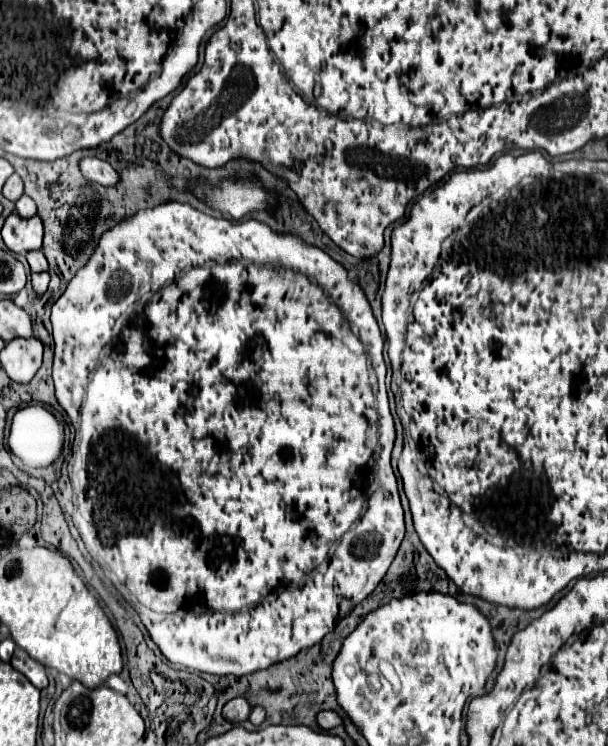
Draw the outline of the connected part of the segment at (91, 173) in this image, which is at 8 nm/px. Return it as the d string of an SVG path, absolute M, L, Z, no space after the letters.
M98 157L82 159L80 169L82 169L82 173L84 173L84 177L88 181L94 181L94 183L104 185L104 187L112 187L112 185L116 185L120 181L120 177L114 171L114 167L108 161L102 161Z

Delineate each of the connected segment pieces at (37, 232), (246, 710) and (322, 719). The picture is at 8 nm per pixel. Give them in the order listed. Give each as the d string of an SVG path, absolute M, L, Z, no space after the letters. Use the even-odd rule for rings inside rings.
M16 211L4 221L2 227L2 239L6 247L14 253L26 255L28 251L42 249L42 221L38 215L34 217L20 217Z
M234 697L234 699L230 699L230 701L224 705L222 715L224 715L228 721L232 721L232 723L242 723L242 721L248 719L250 711L252 711L252 707L250 707L250 703L248 703L244 697Z
M320 711L318 713L318 725L322 729L334 729L334 727L342 725L342 717L334 711Z

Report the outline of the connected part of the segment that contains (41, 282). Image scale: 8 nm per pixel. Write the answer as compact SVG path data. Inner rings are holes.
M32 273L32 287L34 287L34 291L38 295L46 293L48 283L50 283L50 275L48 273Z

